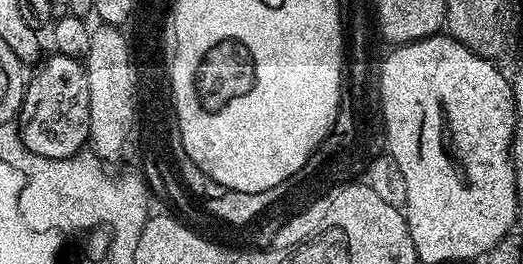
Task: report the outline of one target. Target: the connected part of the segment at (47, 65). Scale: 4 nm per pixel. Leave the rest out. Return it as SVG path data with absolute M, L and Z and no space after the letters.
M57 52L51 53L51 55L51 58L47 62L43 61L32 74L32 76L48 74L48 80L42 80L42 78L36 80L38 92L25 92L22 96L22 100L36 102L36 108L32 110L32 104L30 104L28 116L17 116L16 125L20 140L24 144L24 148L28 148L28 152L32 152L36 156L60 160L72 157L87 145L90 137L90 93L88 92L86 67L79 59L69 58Z

